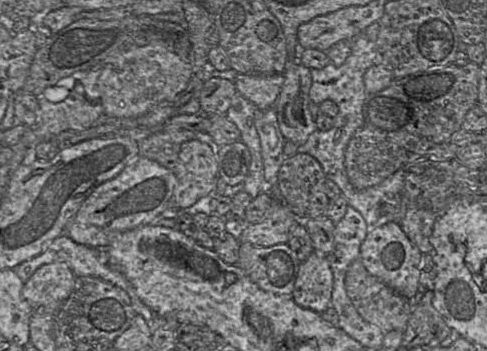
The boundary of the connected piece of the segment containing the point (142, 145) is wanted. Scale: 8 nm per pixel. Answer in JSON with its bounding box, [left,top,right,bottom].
[139,129,218,170]

